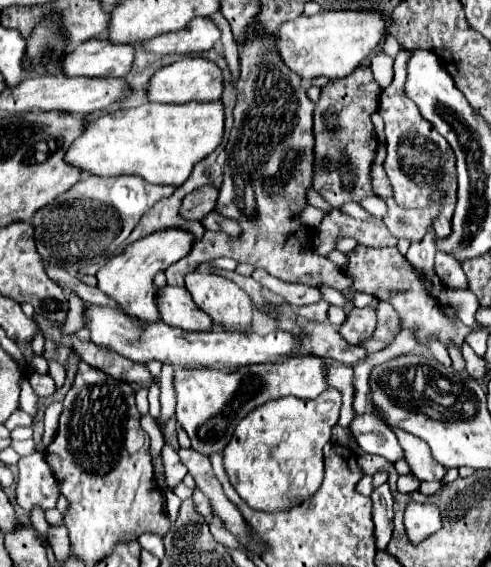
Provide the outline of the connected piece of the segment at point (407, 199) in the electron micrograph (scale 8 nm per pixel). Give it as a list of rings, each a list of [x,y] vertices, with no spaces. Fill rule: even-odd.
[[[400,51],[394,59],[394,81],[380,95],[380,115],[386,123],[386,175],[390,179],[394,199],[400,207],[406,209],[424,209],[430,205],[430,197],[434,191],[444,191],[444,199],[440,203],[440,213],[434,219],[432,227],[438,237],[450,235],[450,219],[452,219],[452,191],[456,191],[456,169],[452,161],[452,149],[448,141],[428,123],[416,103],[406,97],[404,83],[408,79],[408,57],[410,51]]]

